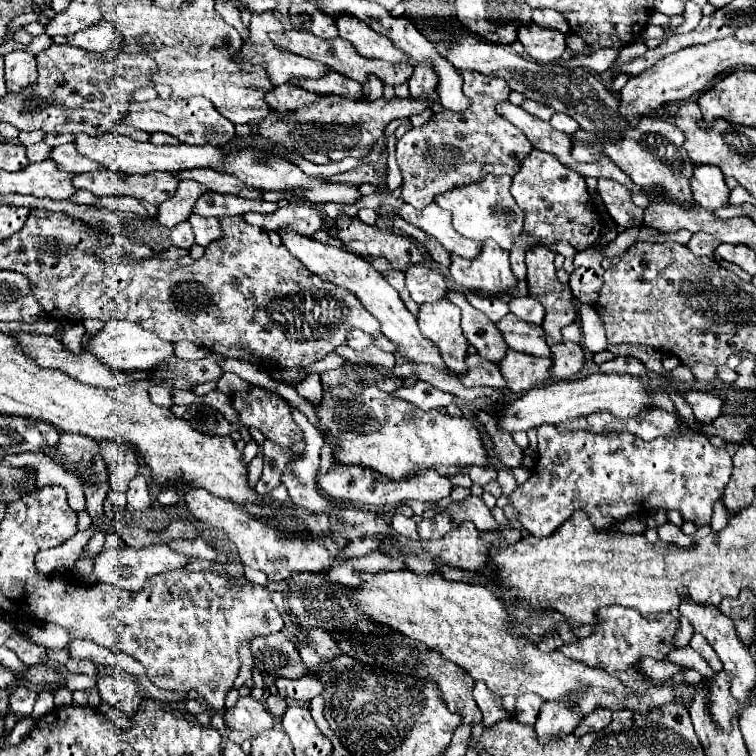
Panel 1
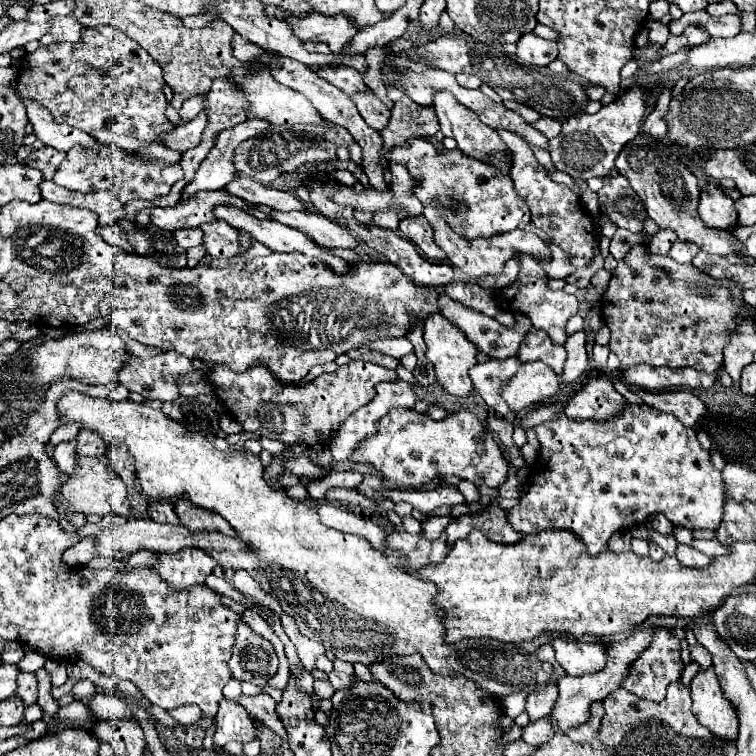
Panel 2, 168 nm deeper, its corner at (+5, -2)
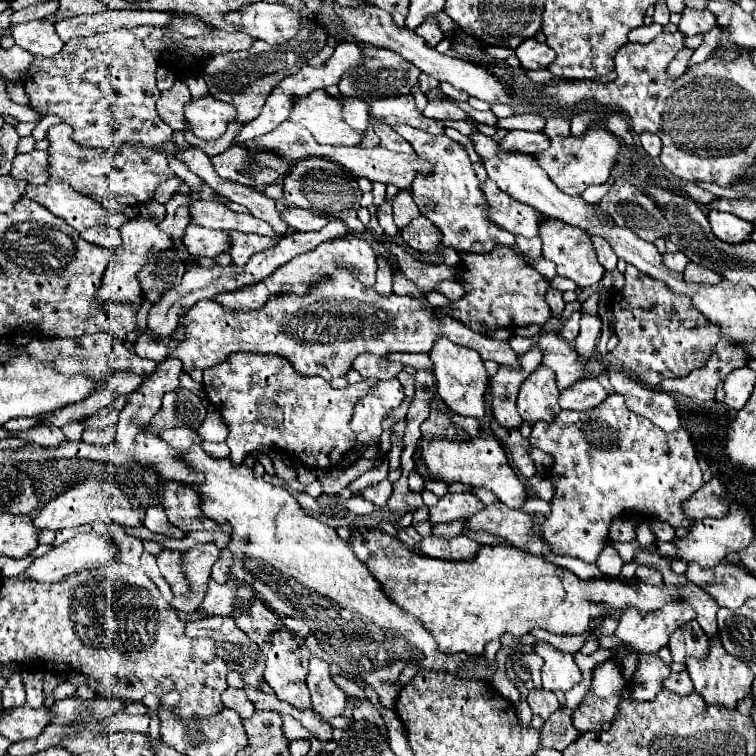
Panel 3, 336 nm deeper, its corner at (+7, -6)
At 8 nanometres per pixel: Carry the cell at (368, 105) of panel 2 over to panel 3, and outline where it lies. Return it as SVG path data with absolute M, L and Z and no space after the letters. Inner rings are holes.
M379 124L379 126L375 128L375 134L379 136L381 146L385 146L385 148L389 148L389 150L395 150L395 152L405 152L405 154L413 152L413 148L409 146L409 142L407 142L405 138L401 138L395 130L391 130L387 124Z

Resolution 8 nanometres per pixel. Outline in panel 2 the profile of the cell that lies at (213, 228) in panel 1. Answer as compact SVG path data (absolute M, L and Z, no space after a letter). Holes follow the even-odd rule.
M213 220L209 224L203 224L201 230L205 232L205 242L203 246L207 248L207 256L205 260L213 260L213 258L231 258L239 252L239 232L235 228L231 228L225 220Z

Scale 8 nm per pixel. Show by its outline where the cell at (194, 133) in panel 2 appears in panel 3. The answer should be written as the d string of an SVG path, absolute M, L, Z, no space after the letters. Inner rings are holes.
M205 96L199 100L189 100L185 104L185 118L190 130L201 140L215 140L225 134L227 120L233 118L233 106L213 96Z

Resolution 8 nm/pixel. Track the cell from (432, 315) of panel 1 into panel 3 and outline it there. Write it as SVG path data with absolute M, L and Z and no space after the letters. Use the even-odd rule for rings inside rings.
M441 336L435 340L433 350L429 352L429 358L433 362L433 372L437 380L437 394L439 398L455 412L461 416L471 416L471 418L483 418L485 414L485 404L483 396L487 390L487 370L483 366L483 360L477 352L469 348L461 348L453 344L449 338Z

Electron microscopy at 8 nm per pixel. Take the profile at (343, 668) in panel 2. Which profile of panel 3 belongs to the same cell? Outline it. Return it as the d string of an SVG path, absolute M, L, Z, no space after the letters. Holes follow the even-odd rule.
M355 698L353 718L355 718L355 720L371 720L371 722L377 722L377 724L381 726L381 732L383 732L383 734L387 732L385 722L383 722L379 710L373 706L373 702L371 702L369 698Z

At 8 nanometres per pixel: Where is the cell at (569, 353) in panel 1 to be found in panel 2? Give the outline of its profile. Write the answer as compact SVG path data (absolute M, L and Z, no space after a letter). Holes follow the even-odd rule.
M581 330L581 332L575 332L573 336L567 338L565 342L565 350L567 350L567 362L565 362L565 370L563 370L563 376L561 380L563 382L575 382L585 366L587 366L587 332Z

